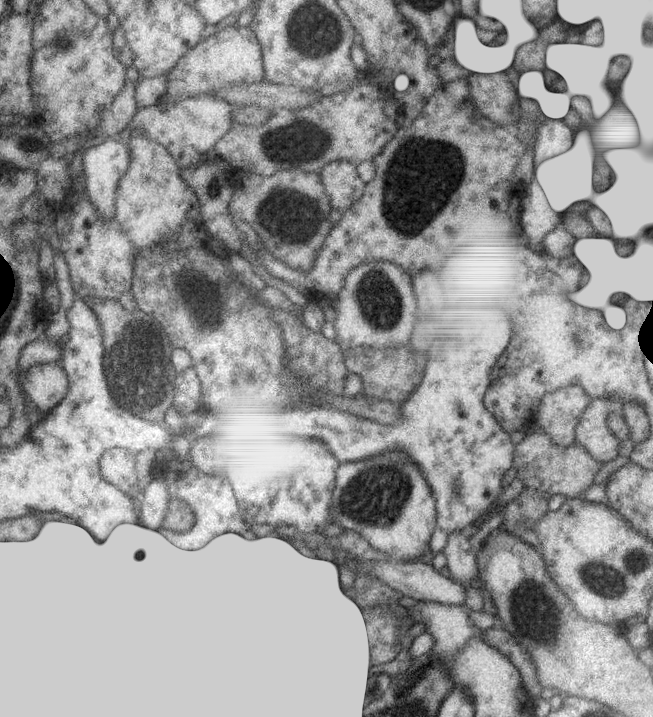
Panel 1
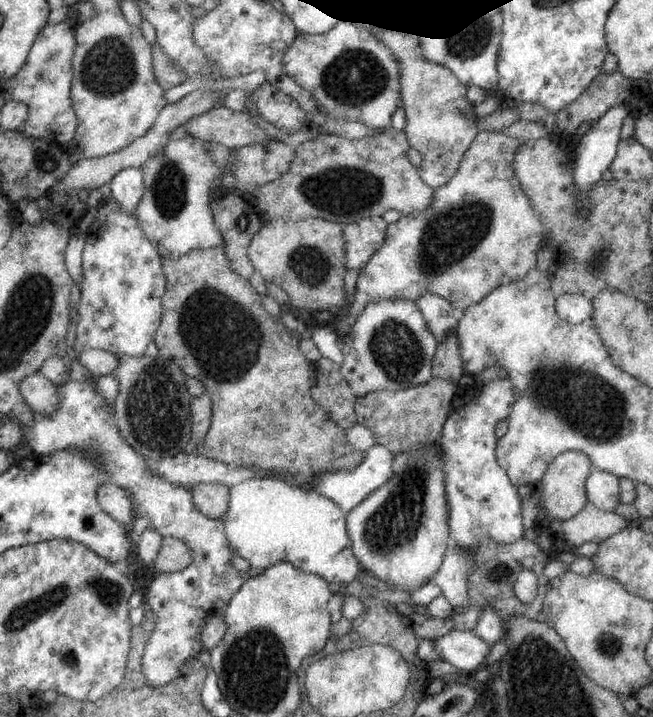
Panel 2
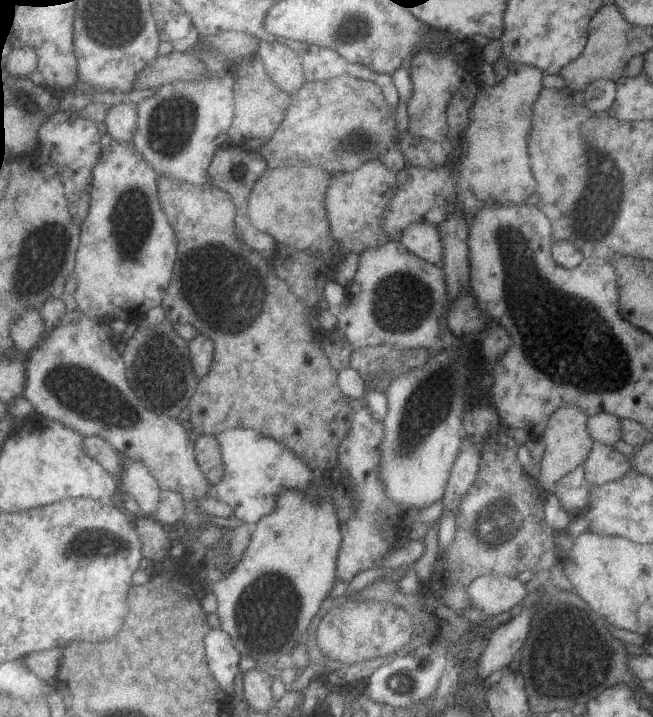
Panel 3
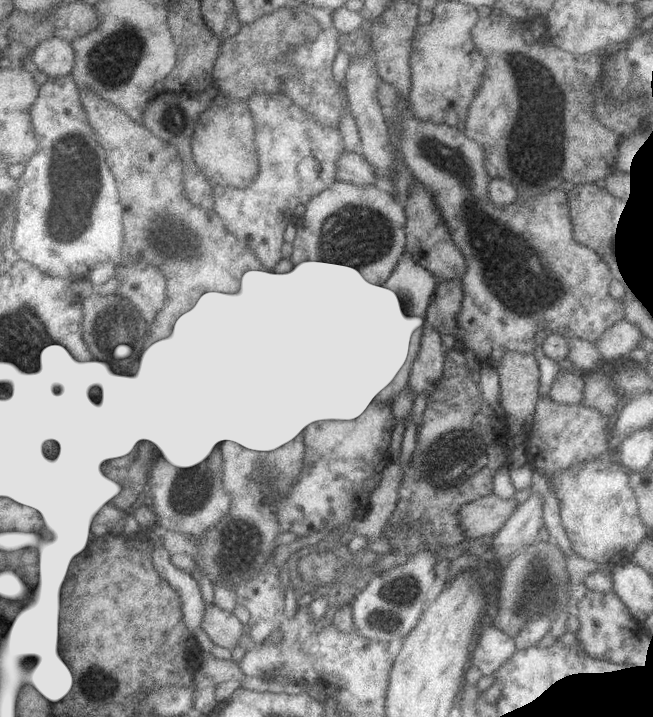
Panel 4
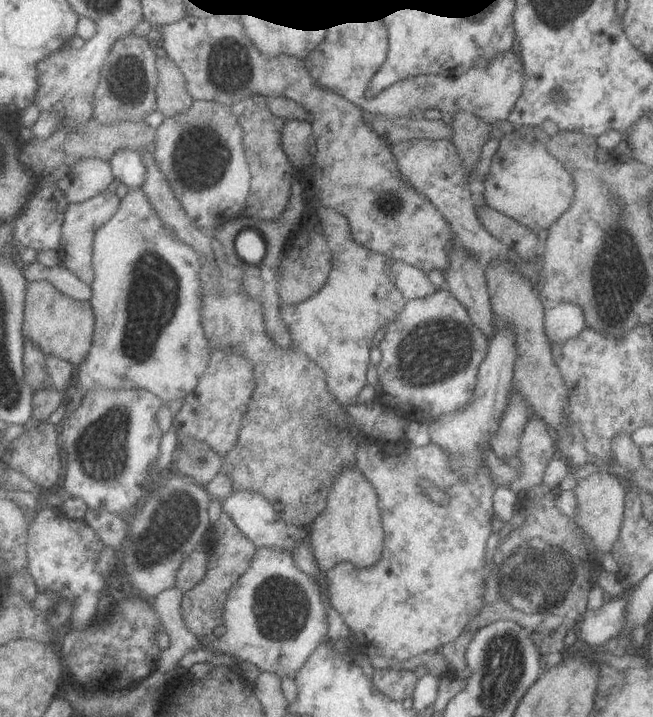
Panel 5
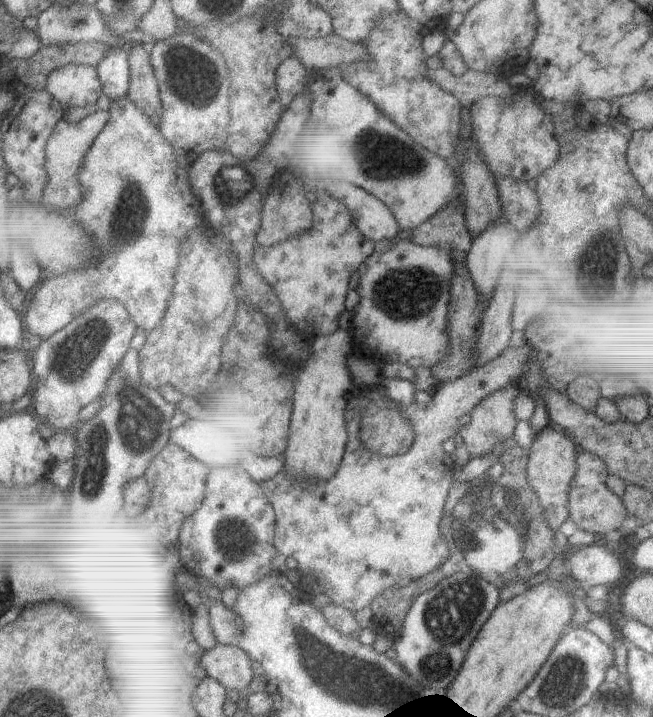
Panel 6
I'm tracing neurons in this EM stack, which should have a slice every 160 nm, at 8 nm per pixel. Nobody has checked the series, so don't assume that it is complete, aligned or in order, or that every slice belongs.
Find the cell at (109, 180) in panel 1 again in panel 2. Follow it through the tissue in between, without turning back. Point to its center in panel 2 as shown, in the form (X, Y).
(127, 187)

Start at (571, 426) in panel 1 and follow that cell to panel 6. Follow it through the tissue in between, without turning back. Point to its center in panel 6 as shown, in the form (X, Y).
(552, 464)

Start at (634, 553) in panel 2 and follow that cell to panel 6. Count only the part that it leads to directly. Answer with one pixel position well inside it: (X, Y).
(593, 509)

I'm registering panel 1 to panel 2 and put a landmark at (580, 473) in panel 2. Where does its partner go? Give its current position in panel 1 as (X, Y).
(571, 412)

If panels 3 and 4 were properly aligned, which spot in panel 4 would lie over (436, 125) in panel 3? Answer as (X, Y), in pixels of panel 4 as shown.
(373, 60)

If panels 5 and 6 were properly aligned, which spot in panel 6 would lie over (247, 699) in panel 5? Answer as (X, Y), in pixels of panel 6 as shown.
(193, 629)

